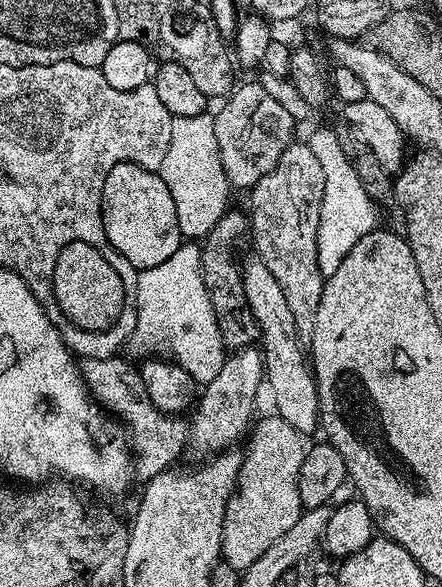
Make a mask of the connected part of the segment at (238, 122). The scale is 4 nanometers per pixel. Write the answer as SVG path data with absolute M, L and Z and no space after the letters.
M258 83L251 85L240 84L222 102L219 113L214 114L217 148L220 152L221 166L223 166L228 183L231 187L250 190L252 185L259 182L273 167L277 167L277 159L281 159L283 152L293 144L291 137L297 129L297 123L261 87Z

